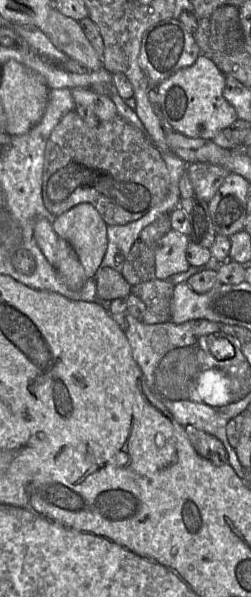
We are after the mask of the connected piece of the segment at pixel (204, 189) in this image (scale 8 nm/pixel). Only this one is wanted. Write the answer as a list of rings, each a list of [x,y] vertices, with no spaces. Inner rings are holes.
[[[190,163],[187,165],[186,172],[195,196],[209,202],[231,171],[210,163]]]

